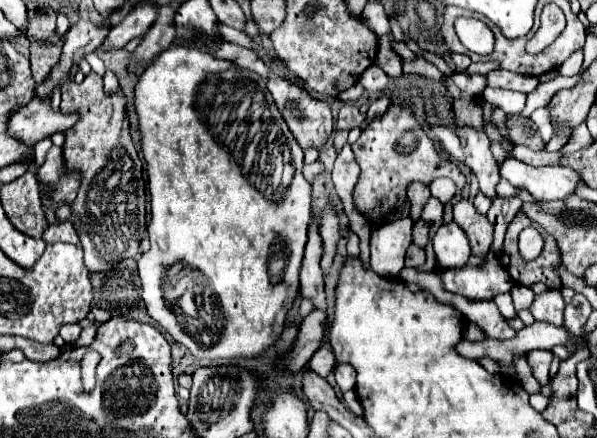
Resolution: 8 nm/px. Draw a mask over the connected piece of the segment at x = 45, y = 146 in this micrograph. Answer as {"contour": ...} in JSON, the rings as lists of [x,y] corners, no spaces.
{"contour":[[[51,136],[44,138],[34,146],[35,153],[35,167],[39,168],[45,161],[45,157],[49,149],[52,147],[53,142]]]}

